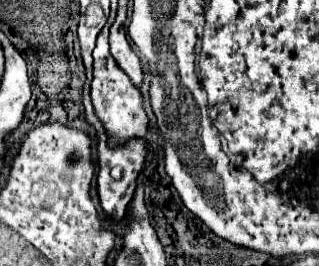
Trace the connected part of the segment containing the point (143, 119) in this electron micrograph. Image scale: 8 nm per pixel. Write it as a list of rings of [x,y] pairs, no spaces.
[[[106,24],[98,36],[96,48],[94,48],[94,80],[92,80],[92,104],[94,104],[94,112],[100,118],[106,136],[108,136],[108,144],[110,148],[116,148],[116,144],[126,144],[132,138],[140,138],[146,140],[148,134],[148,114],[144,110],[144,100],[142,100],[142,92],[140,88],[128,78],[128,74],[116,64],[116,60],[112,58],[110,50],[108,50],[108,28],[110,24]]]

